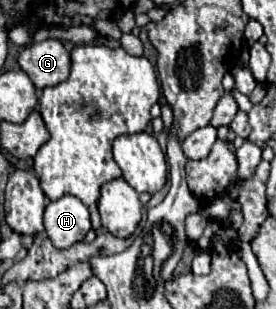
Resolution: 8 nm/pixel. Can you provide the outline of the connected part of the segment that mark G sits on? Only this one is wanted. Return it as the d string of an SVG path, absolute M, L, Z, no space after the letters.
M54 38L28 44L18 56L20 68L30 76L38 90L60 84L70 74L70 52Z

